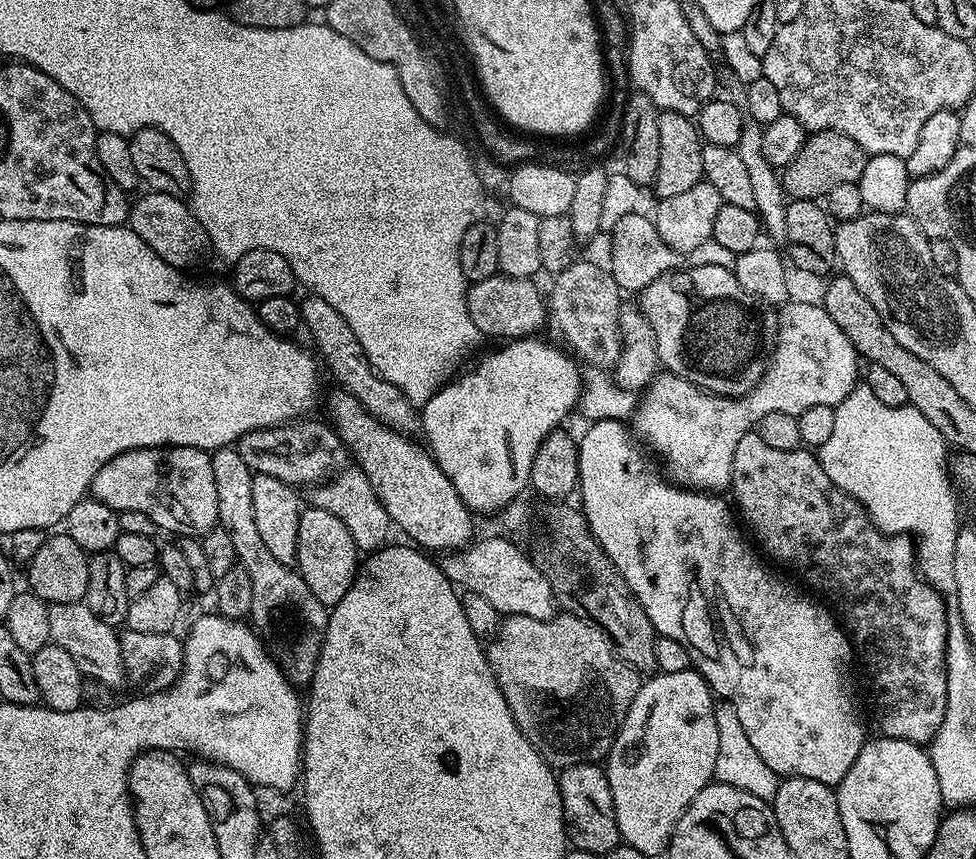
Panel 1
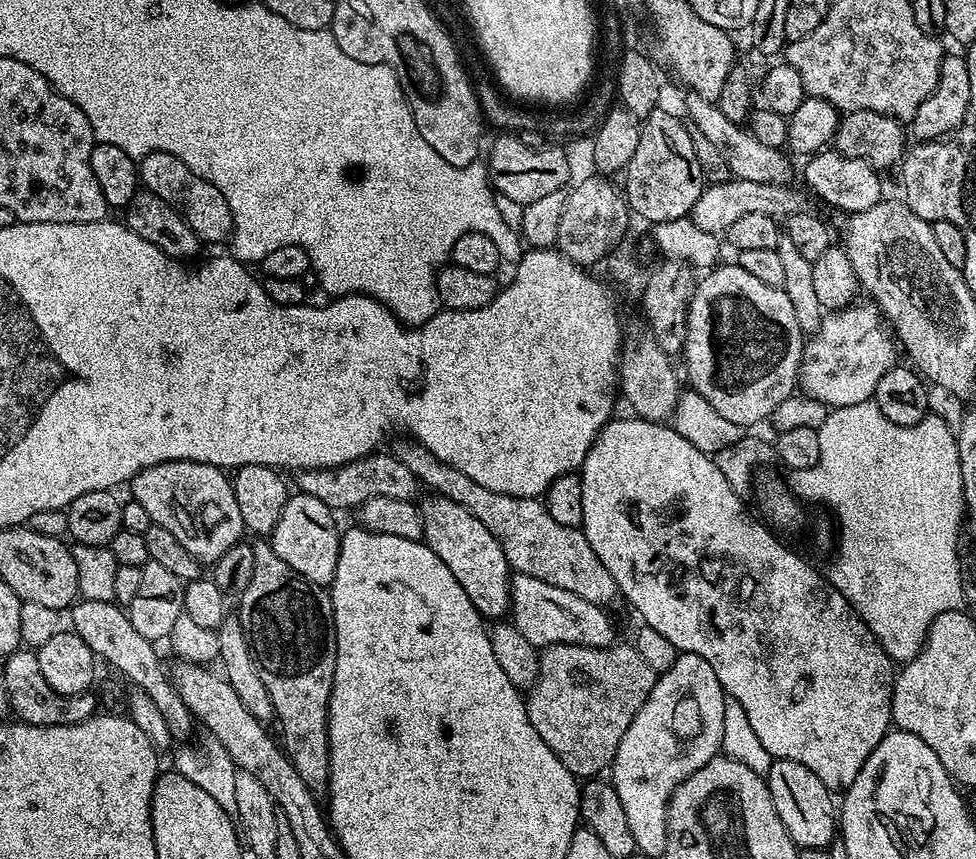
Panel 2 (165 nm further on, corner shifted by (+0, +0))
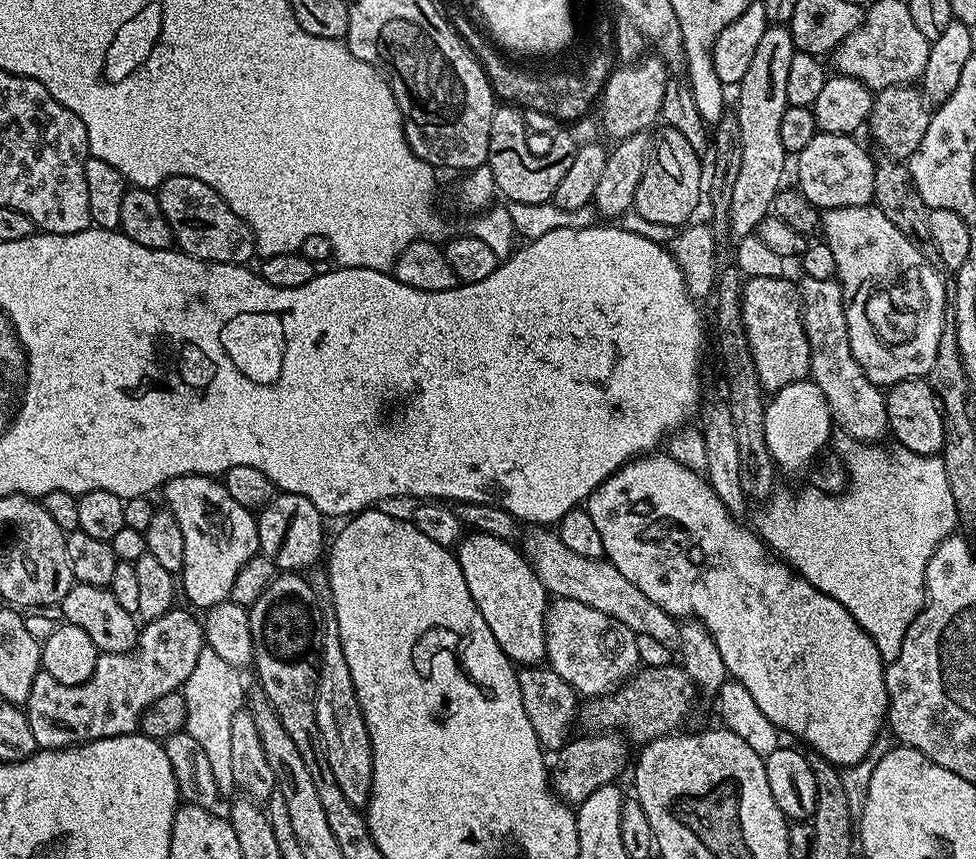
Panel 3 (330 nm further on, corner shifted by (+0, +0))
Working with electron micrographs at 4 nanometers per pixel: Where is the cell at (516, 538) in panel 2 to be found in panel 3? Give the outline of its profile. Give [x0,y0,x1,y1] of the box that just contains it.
[522,526,680,650]

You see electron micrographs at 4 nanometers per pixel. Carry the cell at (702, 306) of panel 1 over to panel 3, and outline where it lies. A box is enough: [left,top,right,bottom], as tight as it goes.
[741,276,810,394]

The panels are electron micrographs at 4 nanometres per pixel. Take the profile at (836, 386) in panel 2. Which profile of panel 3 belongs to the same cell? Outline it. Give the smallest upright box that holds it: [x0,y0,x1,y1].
[822,203,947,386]

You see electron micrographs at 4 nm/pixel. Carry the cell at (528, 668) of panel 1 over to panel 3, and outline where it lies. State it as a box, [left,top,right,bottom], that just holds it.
[578,662,698,746]

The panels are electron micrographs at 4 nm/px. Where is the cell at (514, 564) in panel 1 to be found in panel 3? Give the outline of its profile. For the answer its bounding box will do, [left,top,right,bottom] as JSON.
[546,599,641,698]

